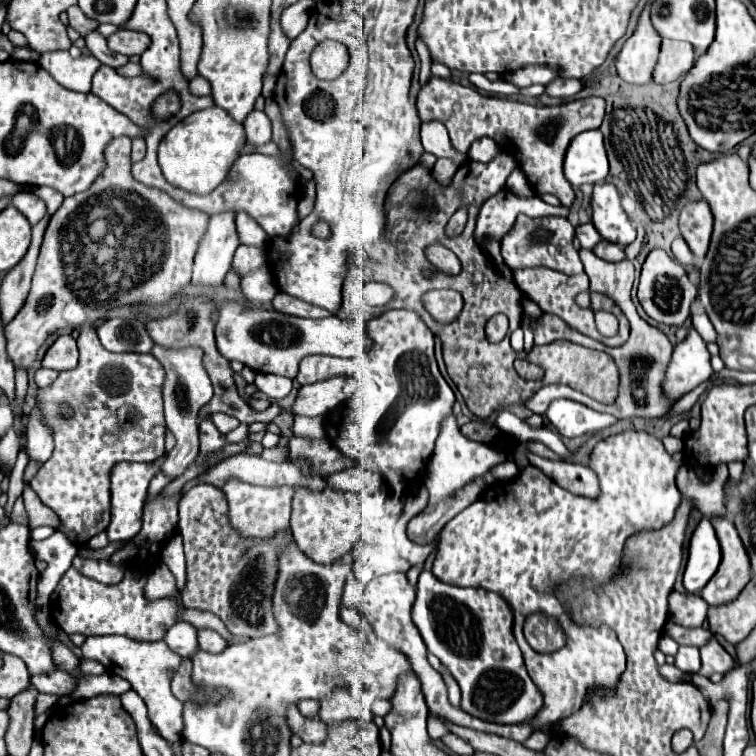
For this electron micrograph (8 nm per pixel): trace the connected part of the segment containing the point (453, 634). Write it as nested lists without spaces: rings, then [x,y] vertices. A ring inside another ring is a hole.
[[[422,572],[412,620],[428,652],[432,652],[456,678],[462,690],[462,710],[488,722],[520,724],[542,708],[542,694],[528,676],[522,652],[512,636],[508,604],[500,600],[498,594],[482,588],[444,584],[432,572]]]

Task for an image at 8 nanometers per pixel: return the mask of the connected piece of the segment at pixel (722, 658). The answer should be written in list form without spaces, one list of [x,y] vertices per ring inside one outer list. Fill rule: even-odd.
[[[716,638],[710,640],[710,644],[700,648],[702,654],[702,668],[700,668],[700,676],[708,678],[710,672],[718,672],[718,674],[726,674],[730,672],[730,668],[734,668],[734,658],[718,644]]]

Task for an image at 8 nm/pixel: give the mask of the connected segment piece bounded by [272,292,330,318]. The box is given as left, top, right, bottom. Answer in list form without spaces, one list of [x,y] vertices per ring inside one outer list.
[[[278,292],[272,300],[274,304],[274,310],[278,312],[286,312],[290,316],[300,316],[300,318],[326,318],[330,316],[330,312],[318,308],[318,306],[312,306],[312,304],[306,304],[294,296],[286,296],[284,292]]]

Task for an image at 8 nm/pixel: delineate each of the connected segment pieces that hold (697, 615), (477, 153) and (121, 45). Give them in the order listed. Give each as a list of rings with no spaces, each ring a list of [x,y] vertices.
[[[672,592],[668,598],[668,610],[672,622],[686,628],[698,628],[706,620],[708,604],[698,594]]]
[[[480,138],[476,140],[472,146],[470,146],[470,152],[468,152],[468,158],[470,160],[478,160],[478,162],[488,162],[490,158],[494,158],[496,154],[500,152],[498,144],[490,138]]]
[[[124,28],[110,34],[106,40],[108,40],[108,48],[112,52],[124,54],[124,56],[134,56],[134,54],[140,56],[150,44],[150,38],[144,36],[142,32],[132,32],[132,30],[124,30]]]

